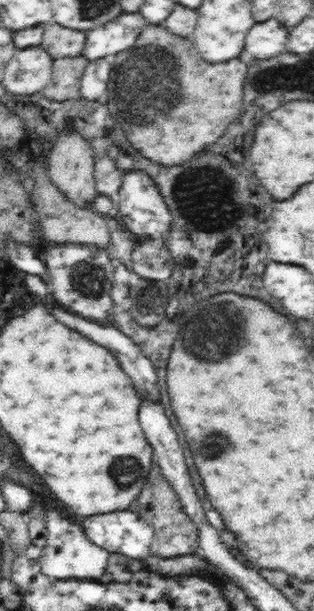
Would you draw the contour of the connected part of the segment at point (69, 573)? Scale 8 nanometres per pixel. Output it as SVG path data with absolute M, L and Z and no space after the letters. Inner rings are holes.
M48 514L48 541L41 554L40 562L44 574L56 579L65 578L100 578L107 571L109 552L88 541L80 522L64 518L64 514Z

